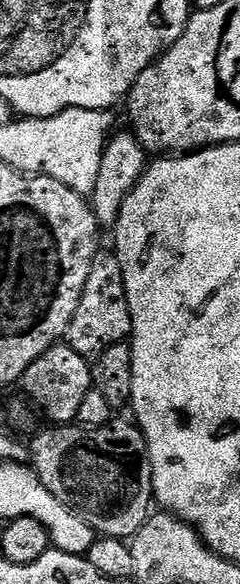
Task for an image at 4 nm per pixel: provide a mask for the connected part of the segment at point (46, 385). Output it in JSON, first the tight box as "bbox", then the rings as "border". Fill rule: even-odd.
{"bbox":[21,342,133,426],"border":[[[65,342],[54,344],[29,370],[25,370],[21,381],[21,389],[28,396],[26,399],[40,413],[48,416],[50,423],[55,426],[71,426],[77,421],[77,410],[81,410],[81,402],[85,394],[91,391],[105,394],[109,398],[109,406],[112,410],[126,409],[131,402],[133,394],[133,354],[130,343],[114,344],[105,350],[101,358],[93,362],[93,367],[77,350],[73,350]],[[91,368],[95,368],[91,372]],[[91,380],[95,384],[91,384]],[[39,408],[40,409],[39,409]]]}

